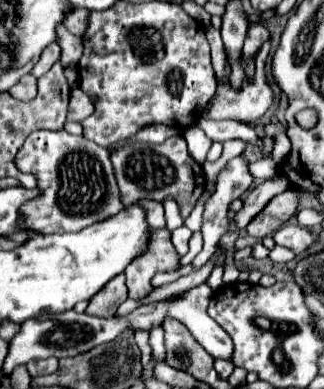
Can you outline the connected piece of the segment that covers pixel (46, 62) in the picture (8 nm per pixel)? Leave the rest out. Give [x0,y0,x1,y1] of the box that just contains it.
[31,43,61,77]

